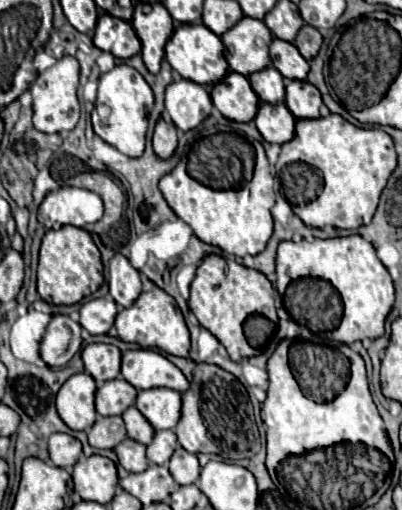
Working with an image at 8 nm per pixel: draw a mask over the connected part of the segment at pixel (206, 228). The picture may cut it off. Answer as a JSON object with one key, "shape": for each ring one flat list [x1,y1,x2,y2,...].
{"shape":[[251,141,251,144,255,149,254,174,250,183,240,191,216,191,194,181,187,173,185,156,180,158,178,167,170,175,160,179,160,191,164,193,164,199,172,211,192,227,194,235,208,245,220,247,222,253,234,255,238,259,244,255,262,253,274,229,271,213,275,203,274,177,262,144,258,141]]}

